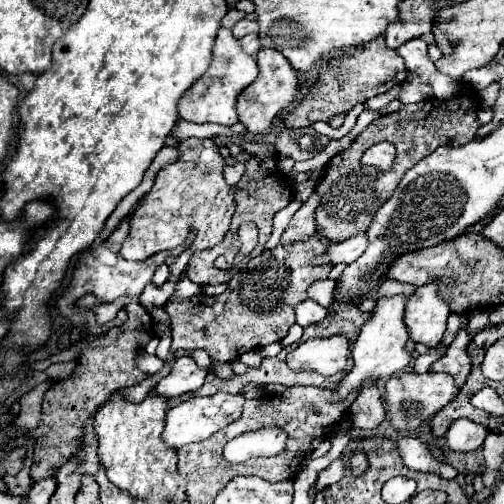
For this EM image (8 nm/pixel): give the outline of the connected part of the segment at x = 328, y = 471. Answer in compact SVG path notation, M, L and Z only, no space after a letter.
M342 456L335 459L332 464L319 473L319 477L314 485L315 496L323 489L338 482L345 475L345 464Z

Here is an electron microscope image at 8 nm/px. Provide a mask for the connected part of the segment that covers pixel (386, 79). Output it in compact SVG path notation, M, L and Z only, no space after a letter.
M383 36L375 38L373 42L365 44L363 50L355 52L353 56L341 56L331 60L321 60L317 68L317 84L315 88L303 98L301 104L295 104L295 108L285 116L287 128L303 128L311 126L315 120L327 122L329 116L347 112L355 104L365 102L367 98L373 98L377 94L389 92L393 86L403 84L407 78L407 68L403 58L385 46Z

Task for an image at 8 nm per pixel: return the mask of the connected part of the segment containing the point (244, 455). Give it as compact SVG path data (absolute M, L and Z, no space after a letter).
M279 426L271 428L261 428L261 430L251 430L245 432L237 438L233 438L225 446L225 460L229 462L245 462L249 458L269 458L277 456L279 452L285 450L287 444L287 432Z

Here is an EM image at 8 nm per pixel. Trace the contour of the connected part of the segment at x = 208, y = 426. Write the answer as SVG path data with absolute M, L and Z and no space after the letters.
M217 392L213 396L191 396L189 400L173 406L167 410L167 420L165 420L165 430L163 430L163 440L165 444L171 444L171 448L181 448L191 442L201 442L225 428L227 424L235 422L241 418L241 410L245 404L243 394L227 394L227 392Z

